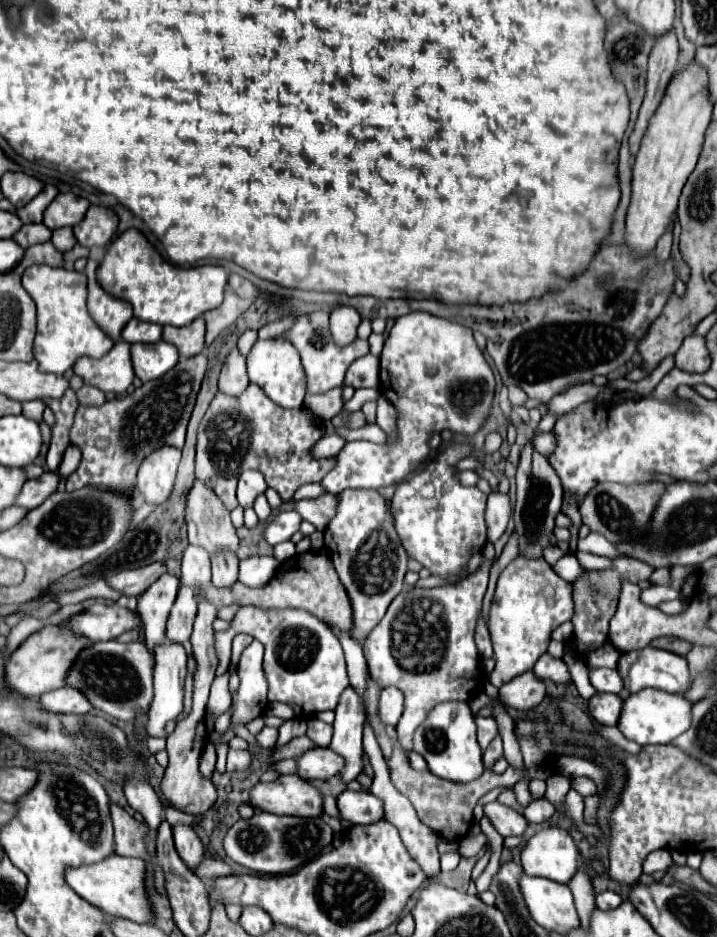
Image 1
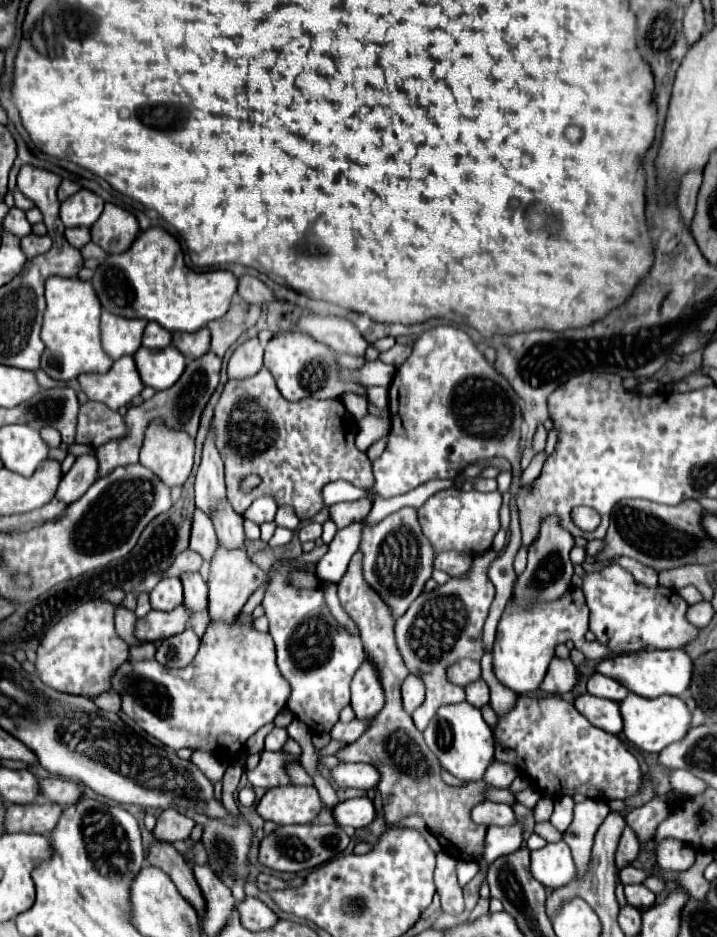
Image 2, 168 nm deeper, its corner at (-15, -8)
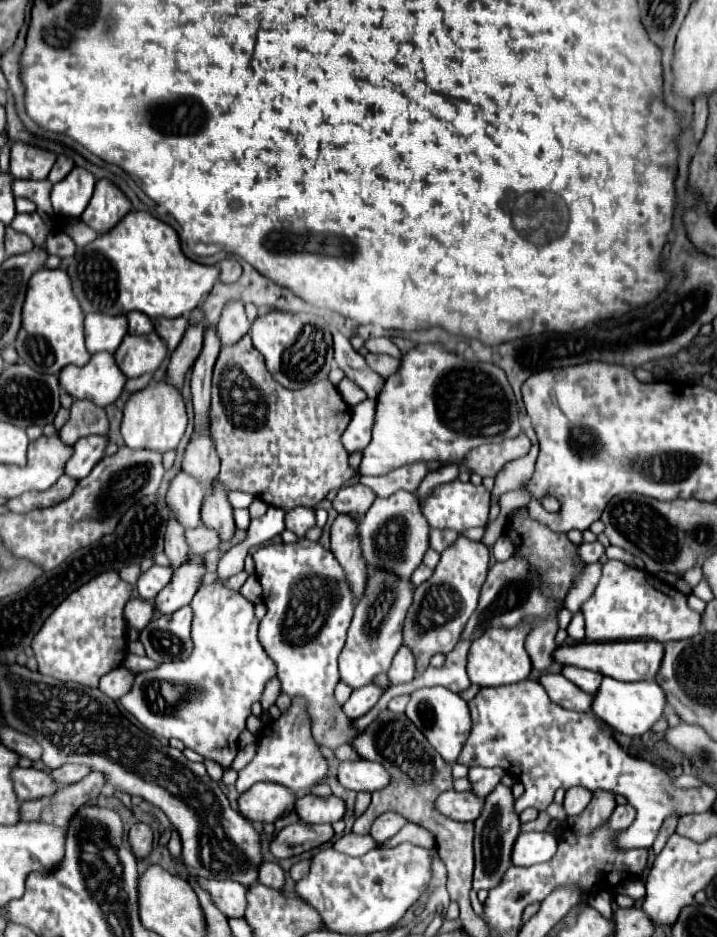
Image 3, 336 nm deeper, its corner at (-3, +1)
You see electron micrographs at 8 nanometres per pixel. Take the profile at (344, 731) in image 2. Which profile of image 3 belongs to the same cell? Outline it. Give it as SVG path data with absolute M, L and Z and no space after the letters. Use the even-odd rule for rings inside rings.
M369 684L369 686L363 686L363 688L357 688L353 690L351 698L345 702L343 706L343 712L351 718L351 720L357 720L361 718L363 714L367 714L375 704L377 700L381 698L381 688L375 686L375 684Z

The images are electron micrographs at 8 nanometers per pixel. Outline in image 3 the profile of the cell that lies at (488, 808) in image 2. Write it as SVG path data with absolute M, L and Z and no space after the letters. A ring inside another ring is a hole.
M457 790L443 792L435 802L441 814L459 822L477 820L479 812L483 812L483 804L485 804L485 798L479 798L473 792L457 792Z

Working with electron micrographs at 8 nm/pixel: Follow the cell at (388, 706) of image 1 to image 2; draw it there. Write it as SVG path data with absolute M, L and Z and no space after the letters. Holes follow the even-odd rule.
M409 673L407 679L401 685L401 695L403 695L403 707L407 713L413 713L425 699L425 685L421 677Z

